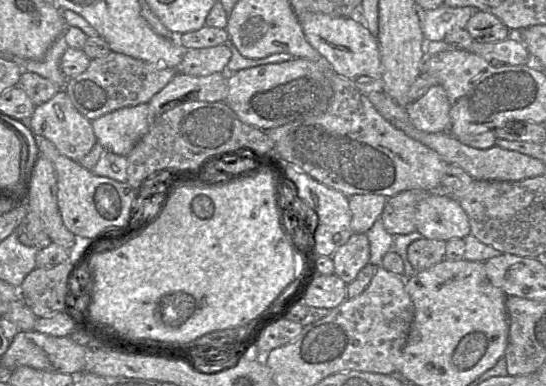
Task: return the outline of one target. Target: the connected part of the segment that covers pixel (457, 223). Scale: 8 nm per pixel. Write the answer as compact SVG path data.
M429 194L416 207L416 230L423 238L449 241L471 233L468 216L459 202L448 195Z

